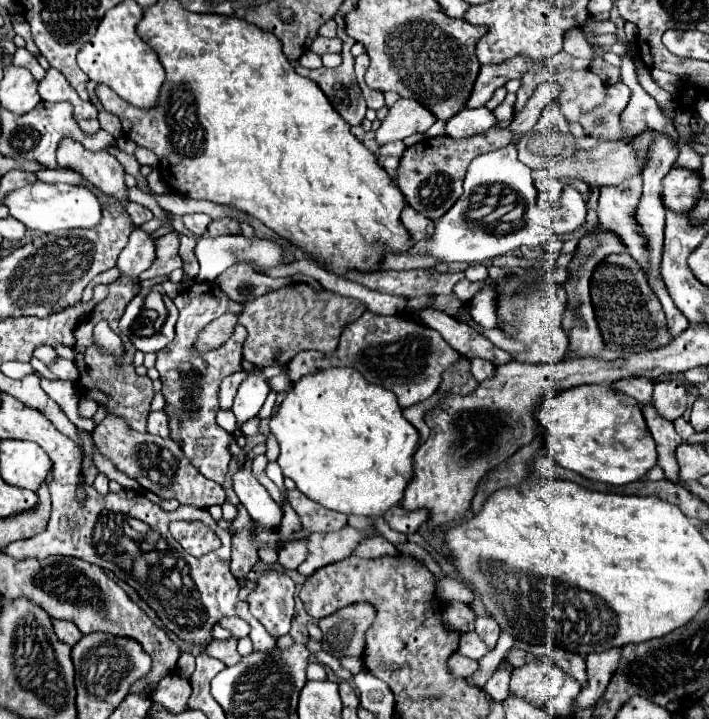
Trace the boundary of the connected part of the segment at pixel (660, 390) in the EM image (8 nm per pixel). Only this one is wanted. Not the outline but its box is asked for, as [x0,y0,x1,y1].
[652,380,686,422]

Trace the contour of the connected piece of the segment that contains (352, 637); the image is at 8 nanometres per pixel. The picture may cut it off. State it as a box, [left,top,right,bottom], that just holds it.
[318,604,376,658]

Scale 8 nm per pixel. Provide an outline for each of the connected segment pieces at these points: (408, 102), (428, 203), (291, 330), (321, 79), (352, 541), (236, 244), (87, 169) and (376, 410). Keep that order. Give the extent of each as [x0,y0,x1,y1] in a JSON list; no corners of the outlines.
[[376,98,436,146],[396,126,522,220],[194,284,366,368],[294,8,366,126],[298,526,366,576],[196,234,294,282],[58,138,128,200],[270,368,418,518]]

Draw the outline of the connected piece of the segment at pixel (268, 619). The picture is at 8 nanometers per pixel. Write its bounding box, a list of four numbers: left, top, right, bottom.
[248,570,294,638]

